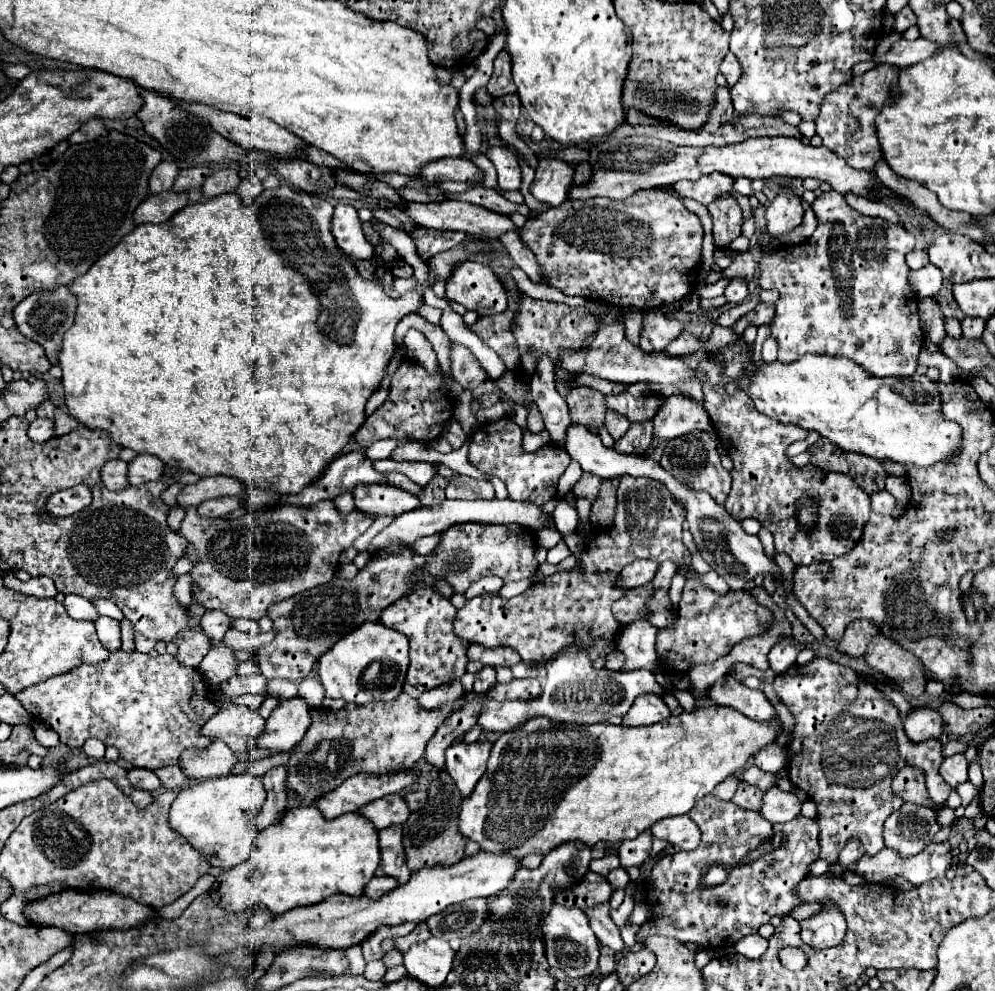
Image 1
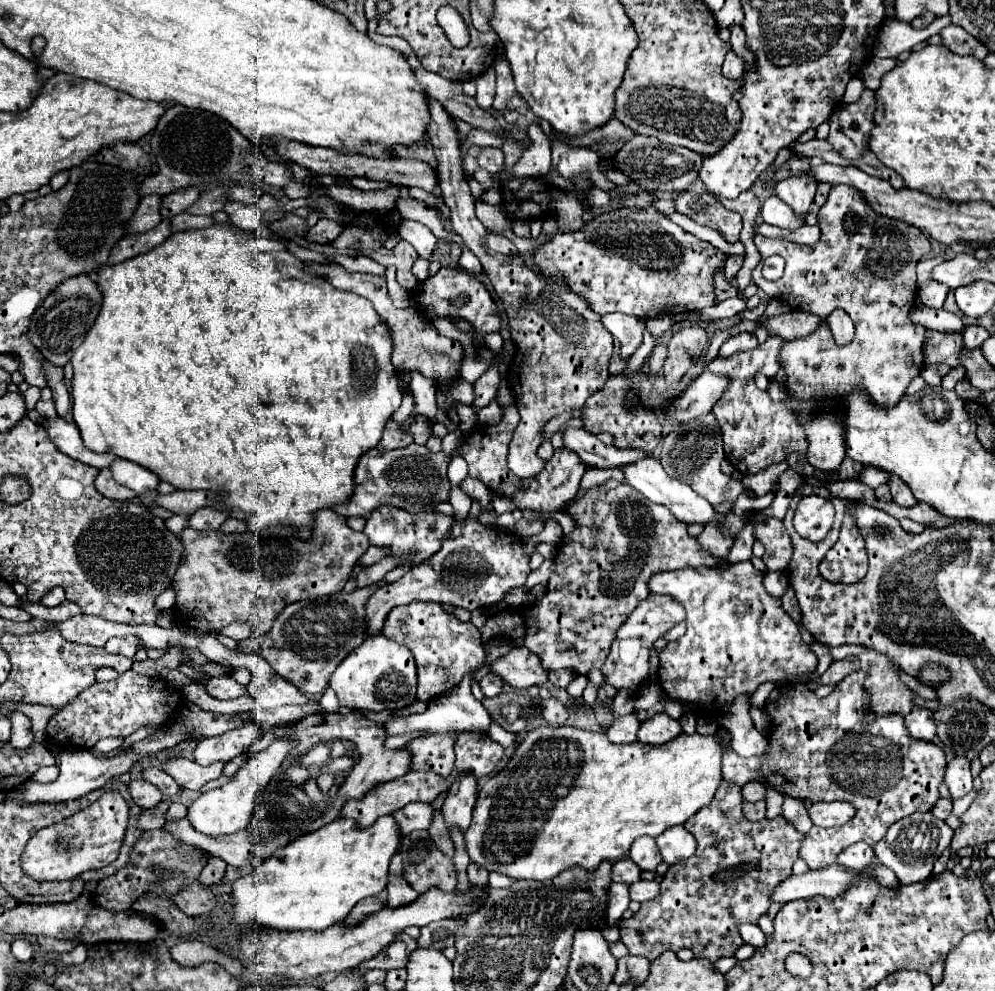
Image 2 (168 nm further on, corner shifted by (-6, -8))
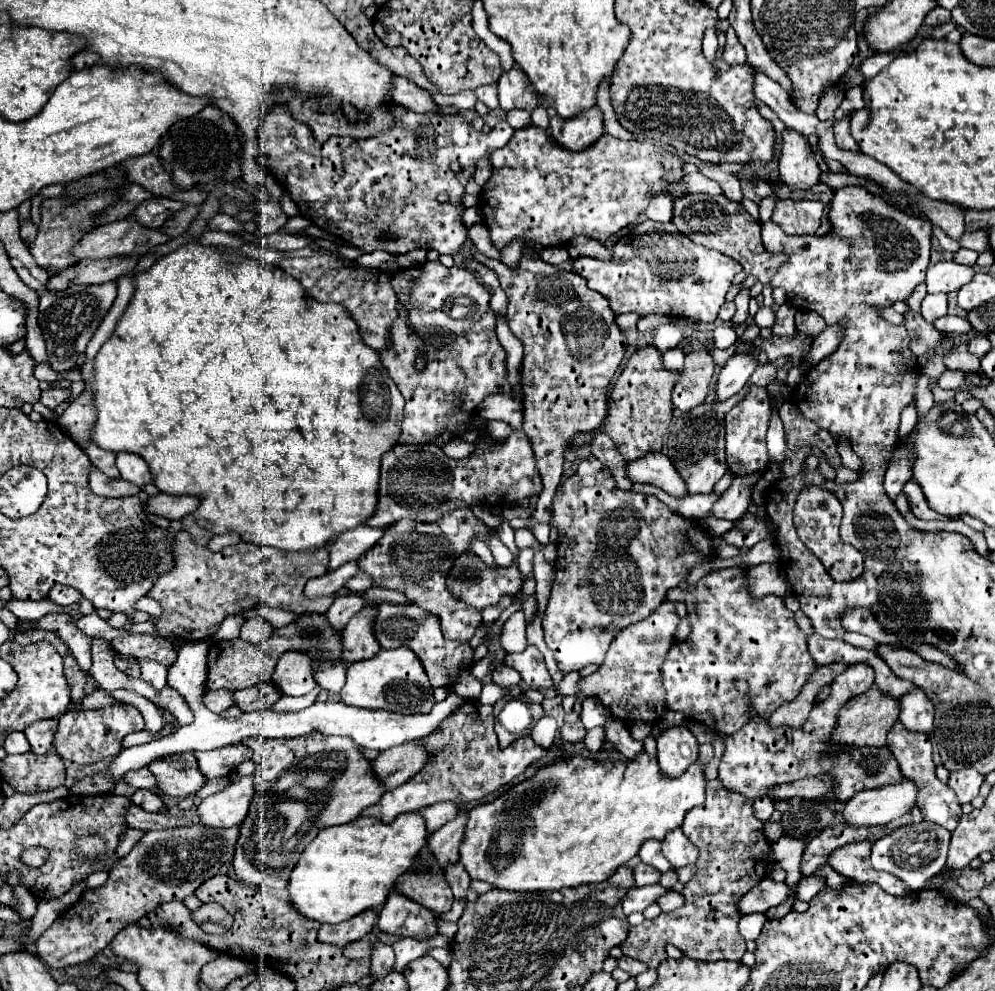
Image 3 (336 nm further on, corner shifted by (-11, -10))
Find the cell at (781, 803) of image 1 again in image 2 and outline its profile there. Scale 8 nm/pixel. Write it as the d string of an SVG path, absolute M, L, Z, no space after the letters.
M830 801L830 803L812 803L808 807L808 817L818 827L834 827L844 825L854 817L854 807L846 801Z

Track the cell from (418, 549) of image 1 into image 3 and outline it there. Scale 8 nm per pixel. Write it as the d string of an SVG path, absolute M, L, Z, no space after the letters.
M359 571L359 575L353 575L353 577L345 583L345 587L347 587L349 591L355 591L355 593L365 591L365 589L369 589L371 585L373 585L373 581L371 581L365 573L361 573L361 571Z

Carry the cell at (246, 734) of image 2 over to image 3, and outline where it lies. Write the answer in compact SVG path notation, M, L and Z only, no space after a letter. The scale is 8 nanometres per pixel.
M227 745L221 749L211 749L211 751L197 751L197 765L199 771L207 777L207 779L215 779L215 777L225 777L229 773L233 773L243 761L251 759L253 751L245 745Z

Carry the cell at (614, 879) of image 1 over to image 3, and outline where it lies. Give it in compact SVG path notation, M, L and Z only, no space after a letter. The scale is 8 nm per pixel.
M669 891L669 893L665 893L663 897L659 897L657 905L659 905L663 911L673 911L673 909L677 909L677 907L683 905L683 895L681 895L681 893L675 893L675 891Z

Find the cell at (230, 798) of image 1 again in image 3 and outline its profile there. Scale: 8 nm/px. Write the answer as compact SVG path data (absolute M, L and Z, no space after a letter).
M247 775L229 783L223 791L207 797L197 807L197 815L207 827L233 827L241 825L247 817L249 803L255 793L255 775Z

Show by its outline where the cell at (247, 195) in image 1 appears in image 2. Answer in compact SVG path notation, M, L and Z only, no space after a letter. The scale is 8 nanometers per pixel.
M228 201L224 205L224 211L230 219L230 223L238 225L240 229L258 231L262 227L262 211L254 203L240 203L240 201Z

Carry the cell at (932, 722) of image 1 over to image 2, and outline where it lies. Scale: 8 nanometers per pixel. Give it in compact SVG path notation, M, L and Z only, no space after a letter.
M914 707L906 717L906 727L914 739L922 741L932 741L936 735L936 725L934 725L934 715L932 711L924 707Z

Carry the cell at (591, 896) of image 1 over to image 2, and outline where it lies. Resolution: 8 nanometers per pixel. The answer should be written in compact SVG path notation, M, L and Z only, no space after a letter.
M612 883L610 893L608 893L608 903L606 903L606 923L616 925L622 917L622 913L628 909L630 897L628 897L628 885L622 883Z

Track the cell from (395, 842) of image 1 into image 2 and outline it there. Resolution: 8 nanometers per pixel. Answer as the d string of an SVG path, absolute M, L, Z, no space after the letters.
M396 853L390 861L390 875L388 875L388 887L386 889L388 889L386 905L390 905L390 907L408 905L418 897L418 893L414 893L414 889L410 889L410 885L406 885L406 879L402 877L400 853Z

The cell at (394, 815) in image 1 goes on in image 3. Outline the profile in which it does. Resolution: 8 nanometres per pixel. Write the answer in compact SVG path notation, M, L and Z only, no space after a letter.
M435 803L431 807L425 807L419 811L425 821L427 821L427 831L433 833L437 829L441 829L447 821L455 819L459 813L459 807L455 807L455 803Z

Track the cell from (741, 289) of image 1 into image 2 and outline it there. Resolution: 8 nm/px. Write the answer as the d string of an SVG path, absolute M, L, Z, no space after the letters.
M732 297L732 299L726 299L722 301L718 307L710 307L710 309L704 309L702 315L708 315L708 317L734 317L738 313L742 313L746 309L746 301L742 297Z

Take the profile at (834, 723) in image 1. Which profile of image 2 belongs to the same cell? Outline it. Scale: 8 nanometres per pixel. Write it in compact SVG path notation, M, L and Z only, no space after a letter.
M862 673L848 675L824 699L814 697L814 693L804 683L778 685L764 703L764 709L770 715L772 725L774 725L770 741L768 741L766 761L764 761L764 757L740 759L736 753L732 753L728 749L724 751L722 775L726 781L730 781L734 785L742 787L748 781L764 779L776 791L786 793L790 797L800 797L800 799L810 799L810 801L842 799L842 801L850 801L854 805L856 815L848 823L839 826L839 829L813 826L806 833L804 845L800 849L800 857L808 863L810 869L822 869L822 867L832 865L836 861L838 853L842 853L842 849L846 849L846 847L850 847L850 843L866 841L870 847L874 847L878 841L882 841L882 837L886 835L886 831L892 823L896 823L898 819L908 817L912 813L918 813L918 811L926 813L926 811L934 809L934 805L940 797L938 787L944 781L946 755L938 745L924 743L924 741L910 737L910 733L906 733L904 717L898 717L892 713L890 719L880 717L880 721L874 721L872 725L868 725L866 721L862 721L862 717L866 715L866 709L858 711L854 707L848 707L848 703L842 703L842 699L848 693L848 687L852 683L862 683L862 679L864 679Z

